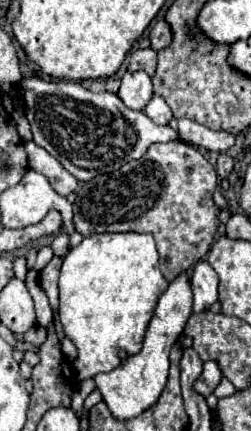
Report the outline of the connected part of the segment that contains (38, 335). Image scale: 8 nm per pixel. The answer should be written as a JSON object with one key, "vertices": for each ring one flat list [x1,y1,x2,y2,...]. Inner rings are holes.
{"vertices":[[32,326,26,334,22,334,20,336,22,340,28,340,28,342,32,342,34,346,40,346,40,344,44,344,44,340,46,340,46,330,42,328,42,326]]}

